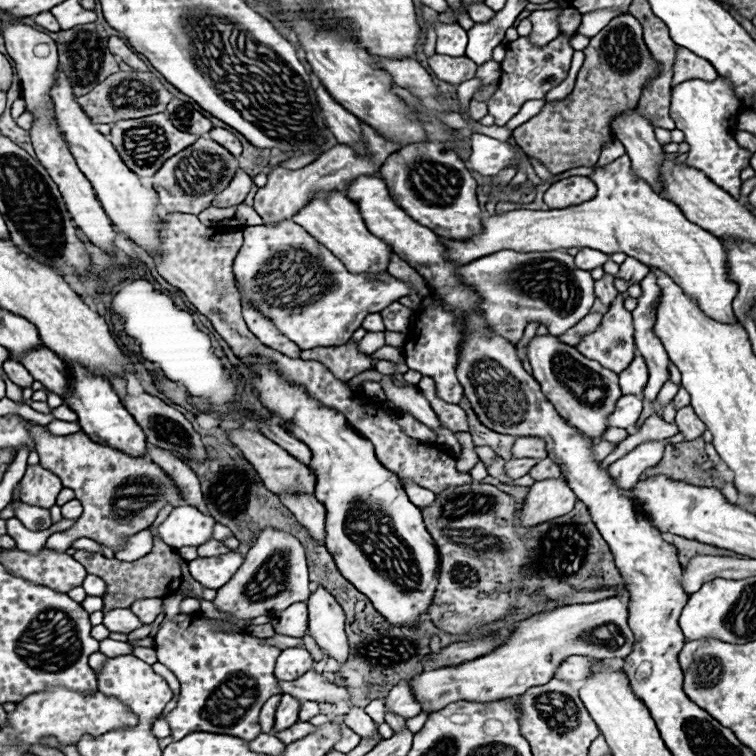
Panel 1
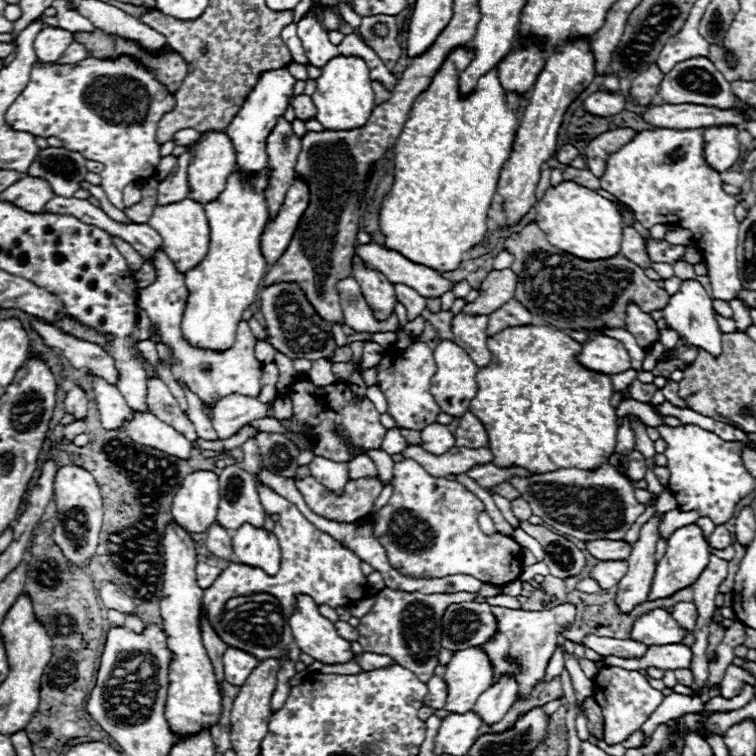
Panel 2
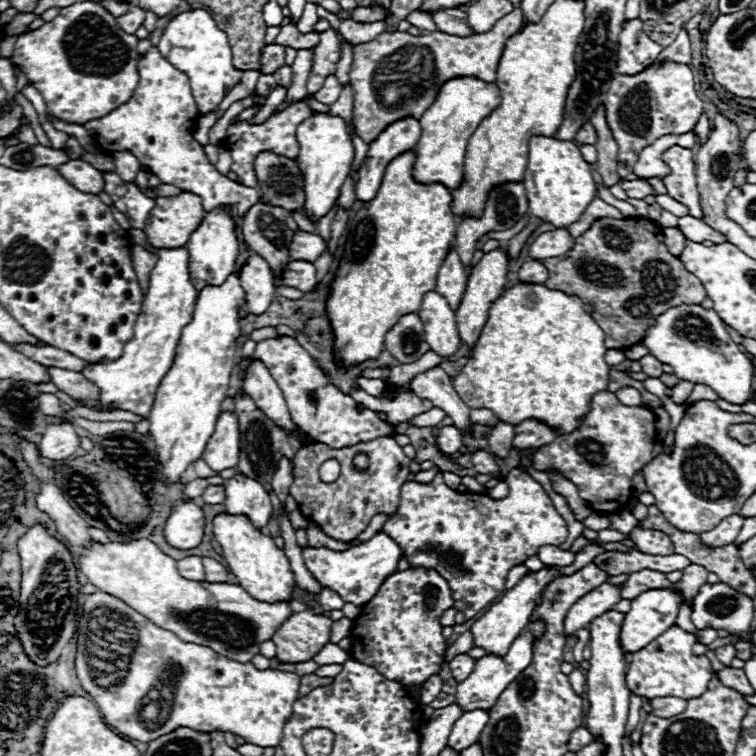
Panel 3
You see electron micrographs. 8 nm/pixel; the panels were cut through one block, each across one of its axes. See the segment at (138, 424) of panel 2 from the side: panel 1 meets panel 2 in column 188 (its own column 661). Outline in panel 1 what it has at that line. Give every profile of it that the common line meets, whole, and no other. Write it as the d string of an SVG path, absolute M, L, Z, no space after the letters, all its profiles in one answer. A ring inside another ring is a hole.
M662 440L662 442L644 442L640 444L638 448L634 448L632 452L628 452L624 458L616 460L610 468L608 468L608 476L610 480L618 486L618 488L626 488L630 490L638 480L640 480L640 474L654 466L662 452L664 452L664 446L668 442Z

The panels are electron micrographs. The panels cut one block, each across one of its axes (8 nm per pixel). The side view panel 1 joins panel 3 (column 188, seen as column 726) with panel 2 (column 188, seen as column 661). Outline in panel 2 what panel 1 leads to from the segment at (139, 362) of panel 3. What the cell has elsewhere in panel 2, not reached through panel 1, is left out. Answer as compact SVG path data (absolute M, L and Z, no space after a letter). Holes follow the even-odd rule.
M184 198L174 204L156 206L156 212L152 214L148 224L152 224L152 228L156 228L156 232L160 232L160 236L164 240L164 252L176 264L176 268L180 268L180 272L194 268L206 256L208 244L210 244L210 226L208 226L206 214L204 214L204 206L200 202L196 202L192 198Z

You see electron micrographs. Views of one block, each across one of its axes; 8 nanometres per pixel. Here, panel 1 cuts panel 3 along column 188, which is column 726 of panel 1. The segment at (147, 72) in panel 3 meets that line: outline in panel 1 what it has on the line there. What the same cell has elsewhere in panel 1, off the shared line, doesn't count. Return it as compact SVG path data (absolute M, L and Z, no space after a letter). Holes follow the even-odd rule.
M716 78L714 82L704 80L686 80L672 88L672 104L670 116L676 122L676 128L686 134L686 142L690 144L686 164L702 170L716 186L724 188L736 200L740 200L740 170L750 164L750 152L740 148L734 140L736 122L738 122L740 104L732 94L730 84L724 78Z

